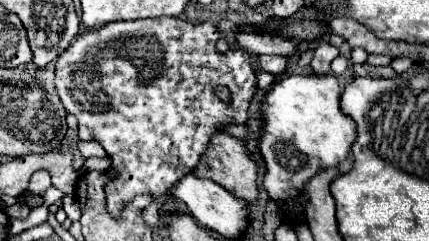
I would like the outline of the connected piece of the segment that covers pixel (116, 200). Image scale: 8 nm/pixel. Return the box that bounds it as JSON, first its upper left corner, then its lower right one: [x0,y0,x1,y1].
[56,16,256,214]

